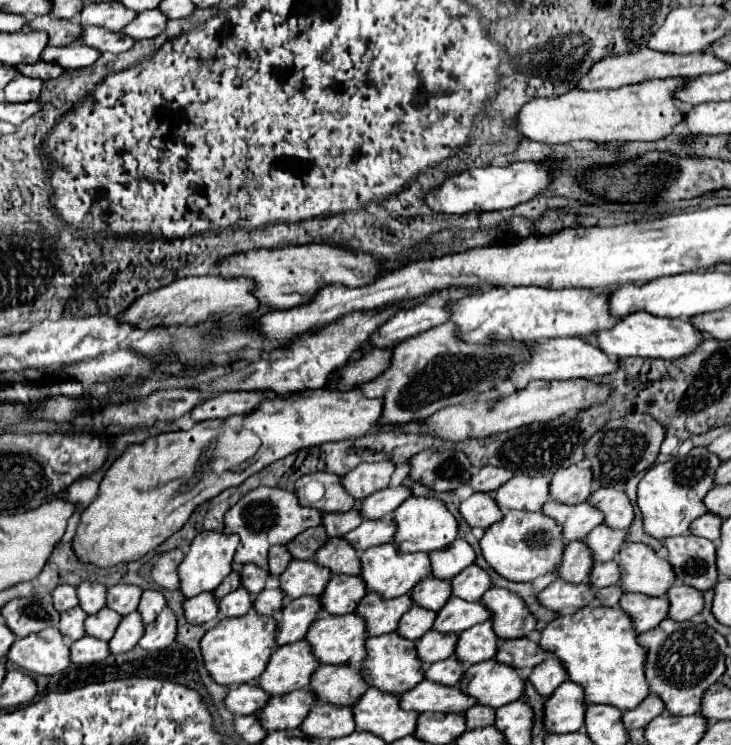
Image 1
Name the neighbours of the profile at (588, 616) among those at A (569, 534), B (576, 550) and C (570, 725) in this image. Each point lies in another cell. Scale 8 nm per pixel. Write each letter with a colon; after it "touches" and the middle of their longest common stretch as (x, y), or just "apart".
A: apart
B: apart
C: touches (581, 689)

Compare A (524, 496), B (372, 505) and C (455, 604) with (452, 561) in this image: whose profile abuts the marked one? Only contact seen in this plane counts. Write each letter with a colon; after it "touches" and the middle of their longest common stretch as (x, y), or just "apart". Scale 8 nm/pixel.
A: apart
B: apart
C: apart

